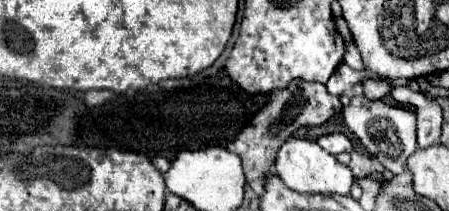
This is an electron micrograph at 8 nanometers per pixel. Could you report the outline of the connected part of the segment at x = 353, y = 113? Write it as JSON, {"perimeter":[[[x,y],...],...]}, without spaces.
{"perimeter":[[[354,96],[346,108],[342,108],[342,118],[350,132],[358,136],[362,146],[376,156],[386,170],[392,174],[402,174],[406,170],[406,160],[416,152],[416,116],[412,110],[402,106],[384,104],[382,100],[368,100],[366,96]]]}

